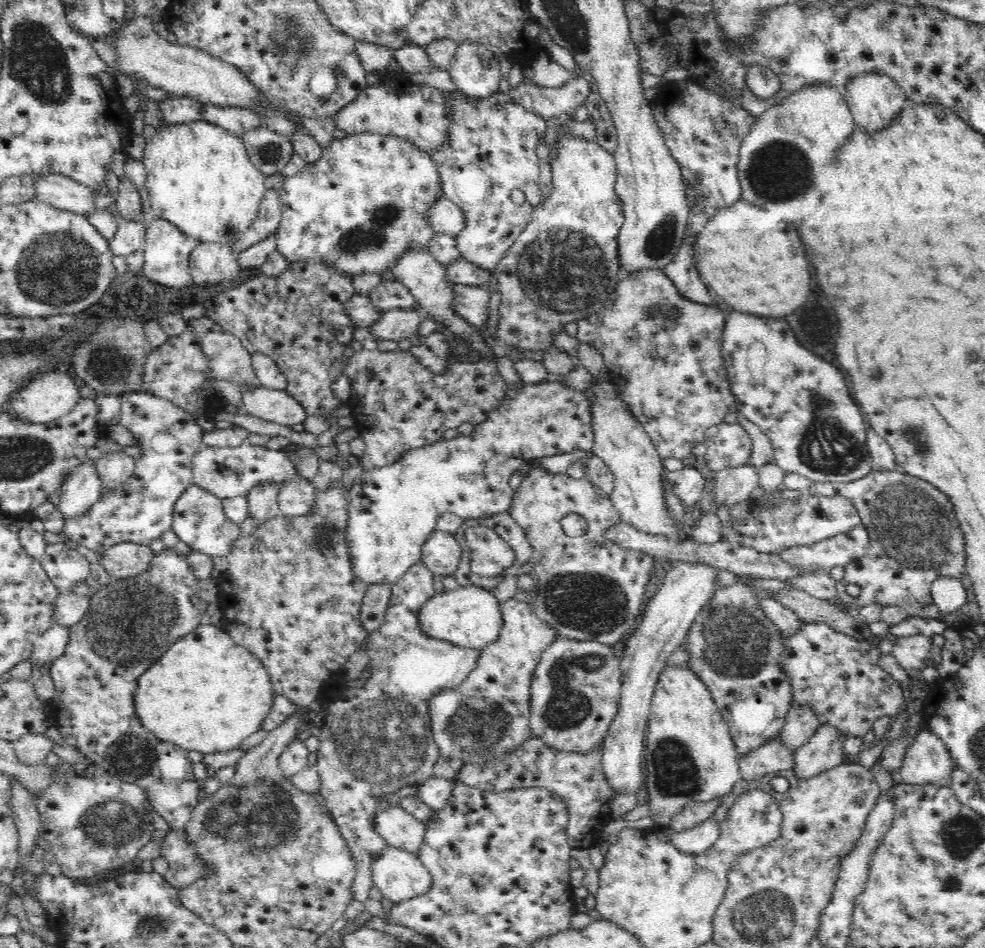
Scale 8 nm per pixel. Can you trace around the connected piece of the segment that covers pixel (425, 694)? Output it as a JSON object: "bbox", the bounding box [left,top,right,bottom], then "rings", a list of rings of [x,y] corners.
{"bbox":[316,562,480,902],"rings":[[[418,562],[410,567],[410,570],[404,574],[403,578],[396,585],[391,586],[392,592],[390,606],[388,606],[388,611],[386,612],[385,622],[377,631],[370,634],[368,638],[367,652],[370,656],[368,662],[370,667],[368,670],[367,684],[361,688],[348,687],[348,690],[344,690],[344,692],[342,692],[342,696],[340,696],[338,700],[334,700],[329,704],[328,709],[326,710],[326,716],[319,724],[321,733],[318,737],[320,746],[319,750],[316,752],[316,767],[318,774],[320,775],[320,781],[322,781],[322,786],[320,786],[320,790],[318,790],[318,796],[320,797],[325,808],[328,810],[328,814],[331,815],[331,818],[335,822],[335,825],[339,830],[339,836],[341,836],[343,842],[346,843],[347,850],[350,851],[350,855],[352,855],[352,859],[354,860],[355,875],[353,881],[351,882],[351,893],[353,898],[359,900],[360,902],[364,902],[369,898],[368,891],[372,886],[374,886],[371,873],[371,864],[374,862],[374,860],[379,858],[380,854],[382,854],[381,850],[387,845],[382,838],[379,837],[379,834],[374,832],[374,827],[372,825],[373,822],[371,822],[371,820],[378,811],[387,809],[390,806],[387,806],[387,804],[384,804],[383,802],[379,802],[375,796],[386,793],[395,793],[404,785],[408,786],[418,784],[433,776],[432,771],[434,765],[439,759],[439,750],[435,745],[434,739],[431,736],[431,730],[429,729],[431,724],[430,717],[428,717],[427,714],[428,699],[438,691],[458,686],[466,678],[466,675],[474,668],[475,662],[477,661],[478,656],[480,656],[480,652],[476,650],[454,647],[445,641],[436,641],[432,638],[426,638],[424,637],[424,632],[419,632],[419,628],[417,627],[418,612],[420,612],[420,608],[422,608],[426,602],[430,601],[430,598],[435,596],[436,592],[434,590],[434,582],[434,574],[425,564]]]}

